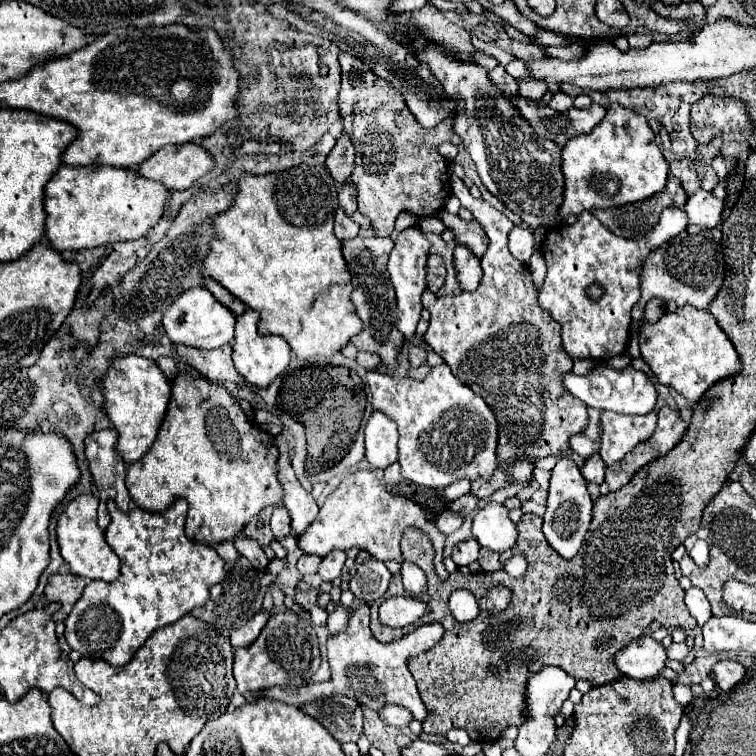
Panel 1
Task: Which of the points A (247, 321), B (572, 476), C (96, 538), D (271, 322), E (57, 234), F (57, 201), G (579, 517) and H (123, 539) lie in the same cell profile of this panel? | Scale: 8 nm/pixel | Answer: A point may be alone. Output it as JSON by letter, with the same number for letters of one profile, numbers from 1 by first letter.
{"A":1,"B":2,"C":3,"D":4,"E":5,"F":5,"G":2,"H":6}

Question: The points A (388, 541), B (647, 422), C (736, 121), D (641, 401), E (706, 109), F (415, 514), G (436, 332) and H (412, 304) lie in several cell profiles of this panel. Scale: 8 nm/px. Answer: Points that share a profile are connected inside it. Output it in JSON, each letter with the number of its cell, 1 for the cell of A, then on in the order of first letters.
{"A":1,"B":2,"C":3,"D":4,"E":3,"F":1,"G":5,"H":6}

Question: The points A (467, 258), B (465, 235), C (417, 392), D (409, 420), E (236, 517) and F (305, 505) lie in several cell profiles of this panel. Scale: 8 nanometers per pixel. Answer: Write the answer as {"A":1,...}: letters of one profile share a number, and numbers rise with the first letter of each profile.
{"A":1,"B":2,"C":3,"D":3,"E":4,"F":5}

